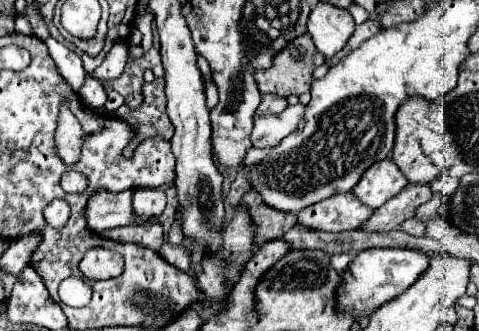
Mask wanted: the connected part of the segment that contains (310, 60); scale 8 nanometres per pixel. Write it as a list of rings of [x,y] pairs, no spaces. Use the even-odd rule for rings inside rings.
[[[305,33],[305,37],[297,37],[277,55],[273,69],[257,73],[257,85],[261,93],[277,93],[279,97],[301,95],[309,91],[313,69],[323,63],[325,55],[315,49],[309,33]]]

